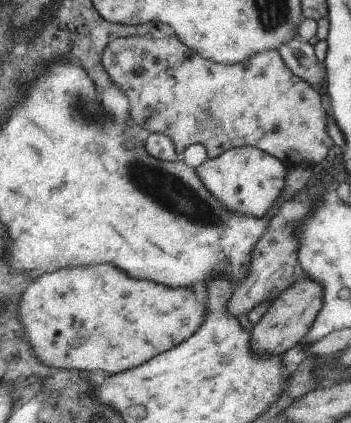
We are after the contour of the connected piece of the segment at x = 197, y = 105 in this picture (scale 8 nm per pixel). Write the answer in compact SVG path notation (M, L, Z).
M175 34L160 38L129 36L109 42L101 60L113 84L121 90L130 86L132 118L142 121L140 126L148 132L171 138L179 156L192 144L202 144L210 159L231 148L253 146L278 157L288 167L296 168L310 162L306 166L313 168L316 162L324 160L332 146L332 138L326 132L326 110L322 108L320 94L288 68L277 50L260 52L243 63L216 64L188 48Z

